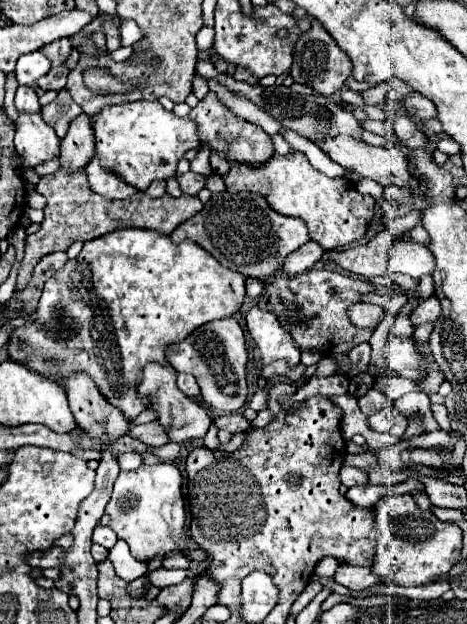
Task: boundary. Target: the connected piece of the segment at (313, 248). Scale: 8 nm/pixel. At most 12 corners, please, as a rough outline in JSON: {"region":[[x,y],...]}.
{"region":[[315,242],[303,244],[283,262],[285,276],[313,268],[323,248]]}

